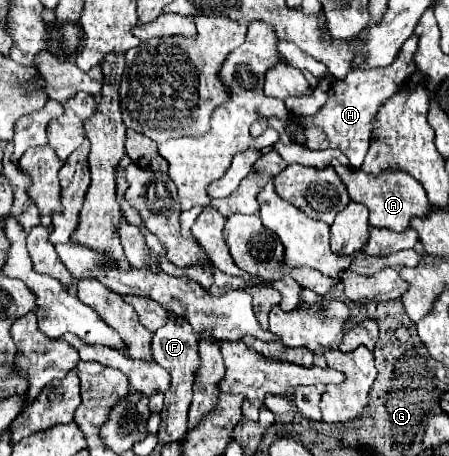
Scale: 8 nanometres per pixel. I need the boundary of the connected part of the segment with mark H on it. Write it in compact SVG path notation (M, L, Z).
M412 35L400 49L396 61L388 67L374 69L354 69L346 75L344 81L334 81L334 95L328 97L326 105L316 113L312 125L300 125L298 143L310 149L340 149L350 159L352 167L360 167L370 147L370 135L374 129L374 121L378 117L380 107L410 79L416 71L414 53L418 49L418 37Z

